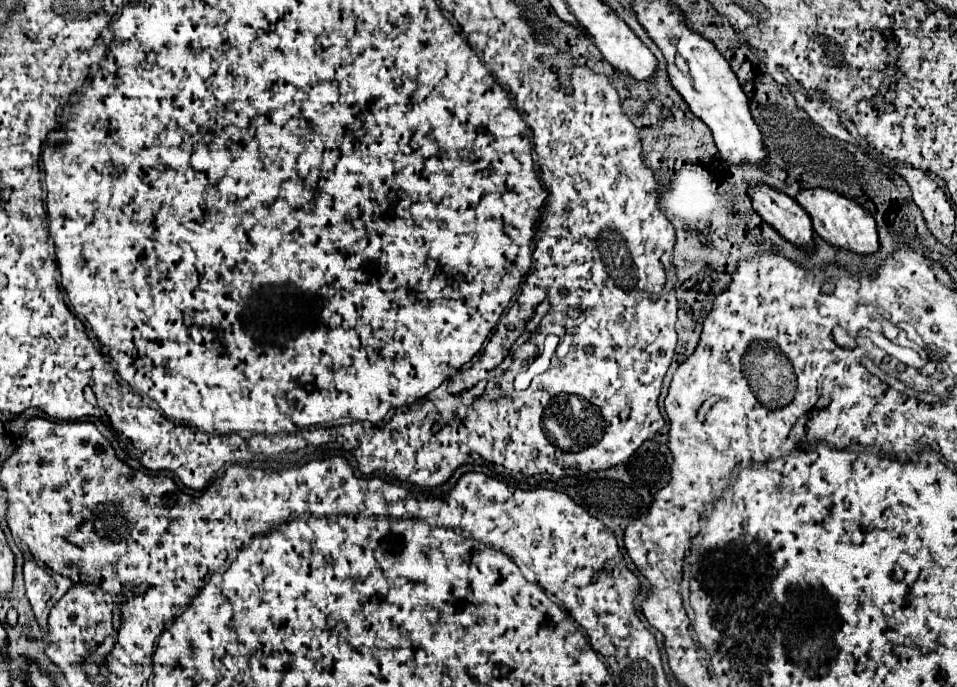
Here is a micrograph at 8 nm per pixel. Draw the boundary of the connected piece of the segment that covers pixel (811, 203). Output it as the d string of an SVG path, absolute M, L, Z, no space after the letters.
M802 188L802 192L798 192L796 202L812 218L814 232L822 236L826 242L838 248L852 250L856 254L872 254L878 250L878 232L872 214L860 208L860 204L854 204L854 200L850 200L848 196L830 192L826 188Z

